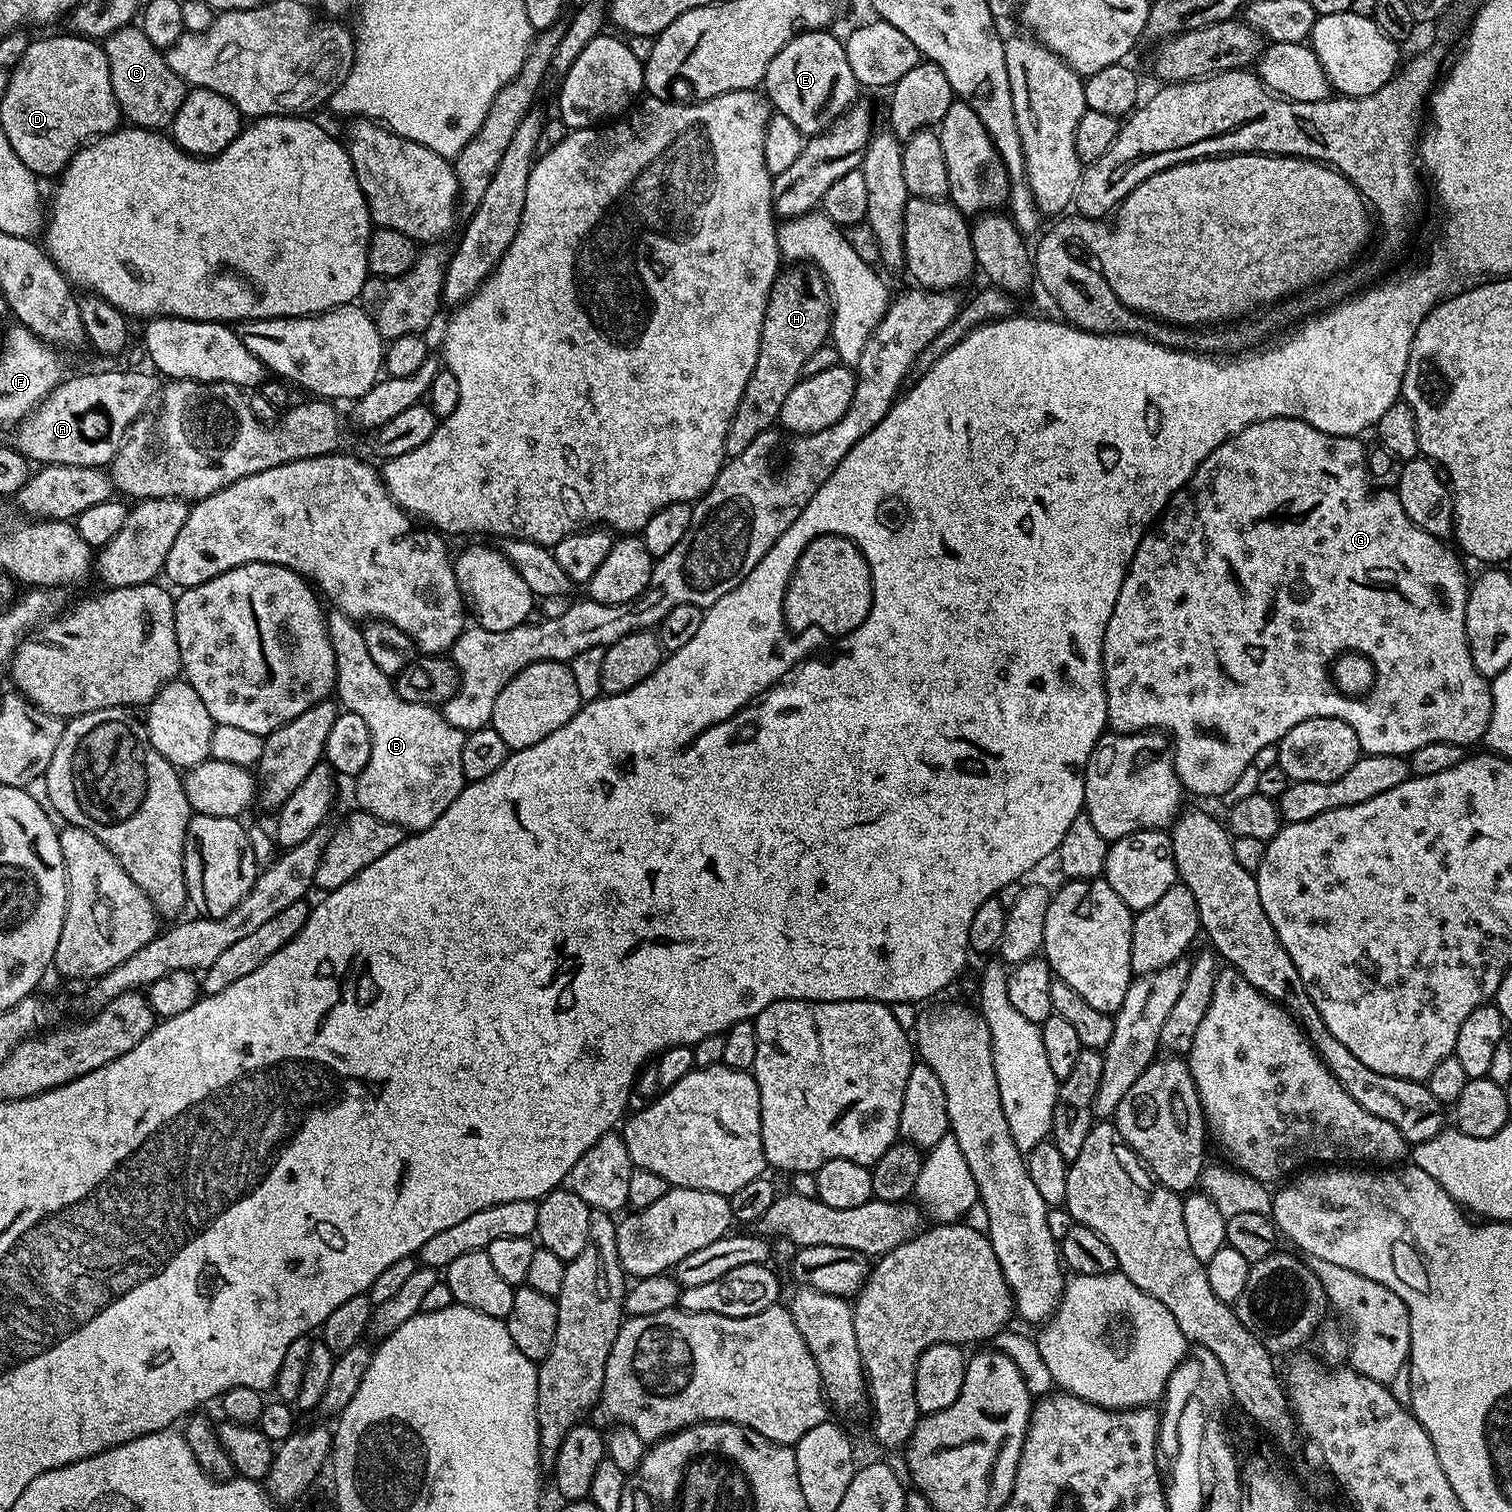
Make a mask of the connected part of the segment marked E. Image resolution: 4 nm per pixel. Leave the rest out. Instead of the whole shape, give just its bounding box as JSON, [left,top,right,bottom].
[762,30,858,138]

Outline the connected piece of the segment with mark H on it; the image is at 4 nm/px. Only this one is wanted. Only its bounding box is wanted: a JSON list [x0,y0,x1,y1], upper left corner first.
[724,266,832,458]

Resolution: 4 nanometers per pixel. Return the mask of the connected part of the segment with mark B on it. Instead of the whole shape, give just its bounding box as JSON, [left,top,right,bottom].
[326,610,466,834]

